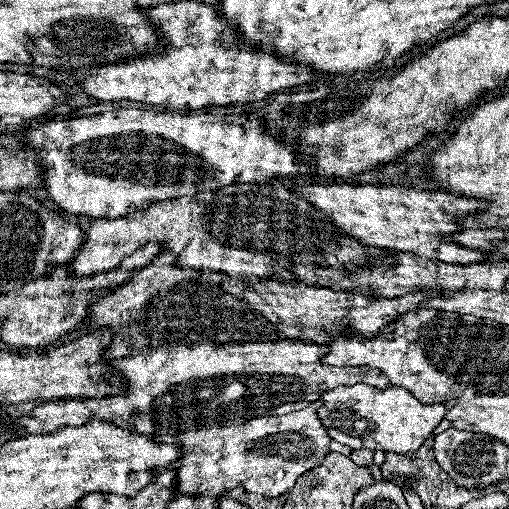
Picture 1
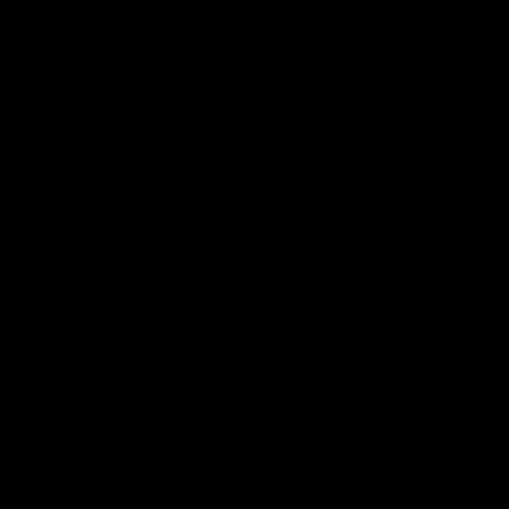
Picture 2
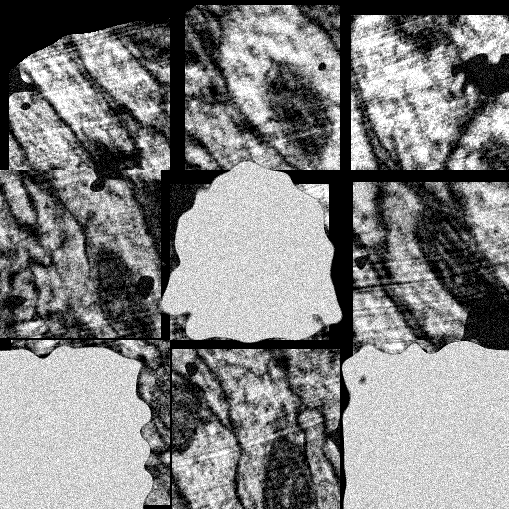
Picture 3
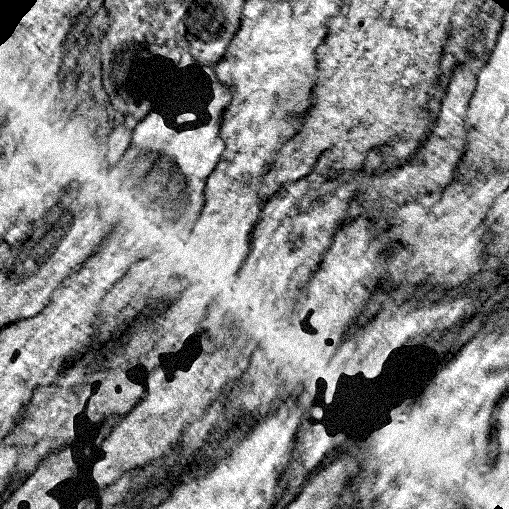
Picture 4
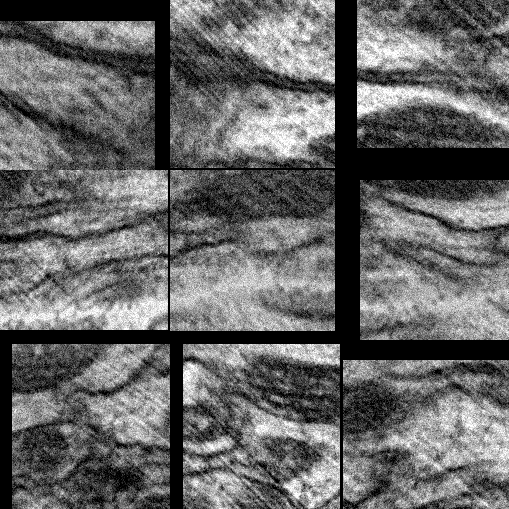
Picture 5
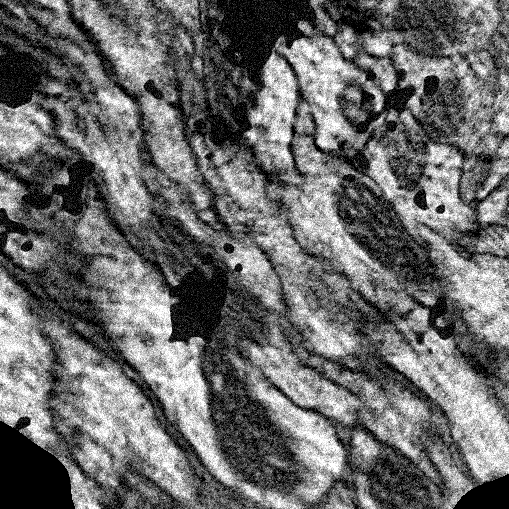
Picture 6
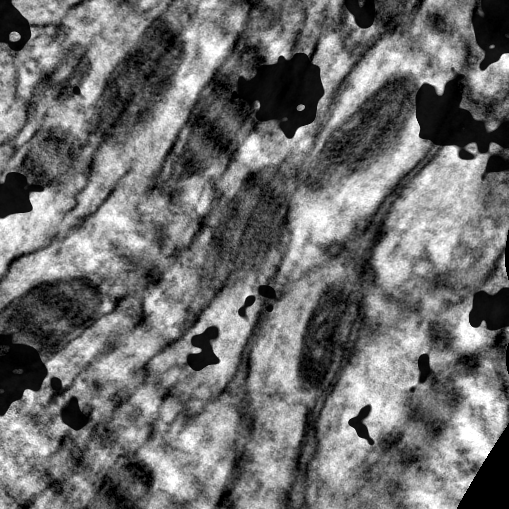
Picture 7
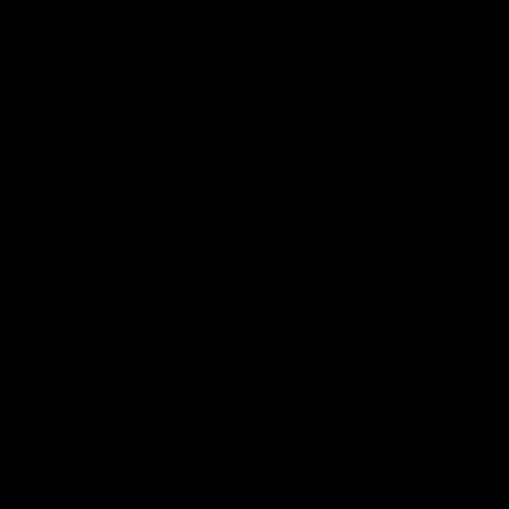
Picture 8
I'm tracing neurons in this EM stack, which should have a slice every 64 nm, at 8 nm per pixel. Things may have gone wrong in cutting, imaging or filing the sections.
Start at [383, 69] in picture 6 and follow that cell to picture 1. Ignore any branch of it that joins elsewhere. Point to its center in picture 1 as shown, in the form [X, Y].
[364, 458]

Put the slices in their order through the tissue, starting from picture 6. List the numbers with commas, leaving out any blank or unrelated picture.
6, 5, 1, 7, 3, 4

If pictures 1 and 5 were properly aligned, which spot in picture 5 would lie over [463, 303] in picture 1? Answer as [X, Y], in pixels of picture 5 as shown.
[103, 276]

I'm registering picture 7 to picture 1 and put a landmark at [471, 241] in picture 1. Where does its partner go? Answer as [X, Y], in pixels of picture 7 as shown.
[151, 396]

